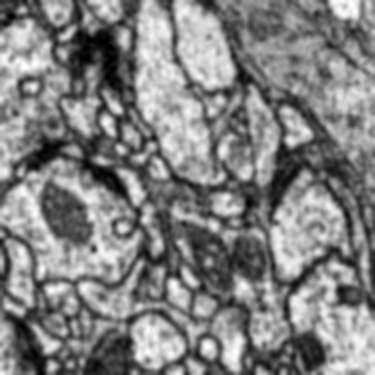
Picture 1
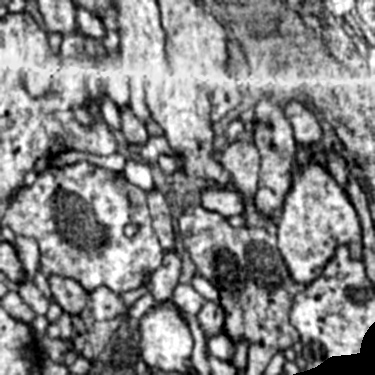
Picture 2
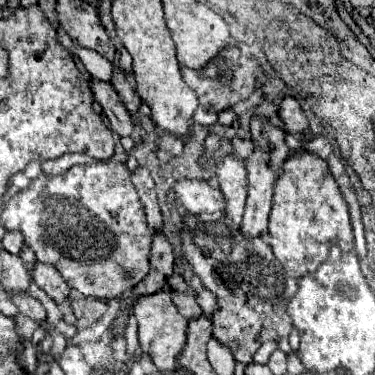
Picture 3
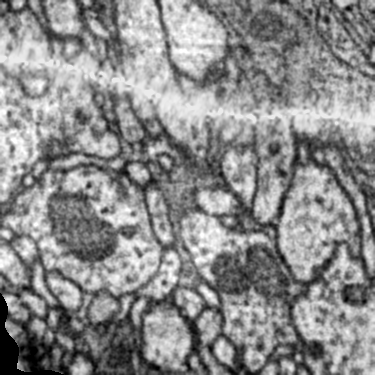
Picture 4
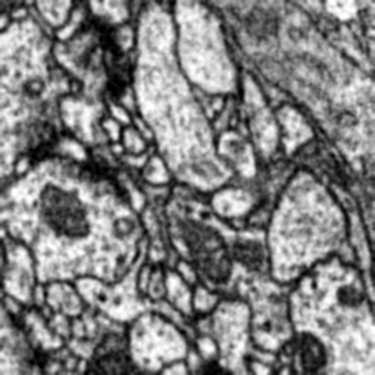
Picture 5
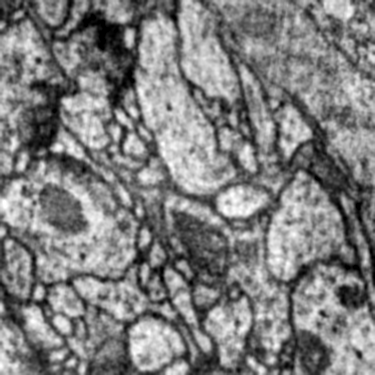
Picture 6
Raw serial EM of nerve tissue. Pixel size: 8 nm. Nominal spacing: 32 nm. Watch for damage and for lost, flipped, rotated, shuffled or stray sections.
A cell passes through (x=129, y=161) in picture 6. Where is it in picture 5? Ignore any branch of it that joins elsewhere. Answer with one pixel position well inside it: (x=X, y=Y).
(x=135, y=161)

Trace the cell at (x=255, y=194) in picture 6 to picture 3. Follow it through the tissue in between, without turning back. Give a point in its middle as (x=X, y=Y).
(x=196, y=196)

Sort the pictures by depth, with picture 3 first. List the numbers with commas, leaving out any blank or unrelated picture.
3, 4, 2, 1, 5, 6

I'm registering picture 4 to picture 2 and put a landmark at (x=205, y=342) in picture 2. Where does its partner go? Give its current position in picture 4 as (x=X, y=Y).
(x=204, y=343)

